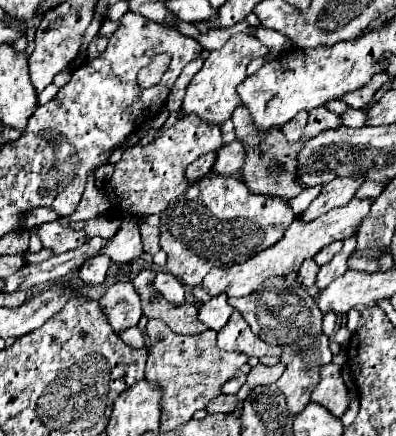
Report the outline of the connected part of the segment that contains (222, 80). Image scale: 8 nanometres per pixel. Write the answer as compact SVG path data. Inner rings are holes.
M236 34L226 42L224 48L212 51L206 58L202 70L192 78L192 82L186 88L186 96L180 108L180 116L196 114L200 120L208 124L222 124L230 118L234 108L238 106L238 94L236 86L246 78L246 66L250 60L258 56L266 56L269 50L262 46L254 36L250 34Z

